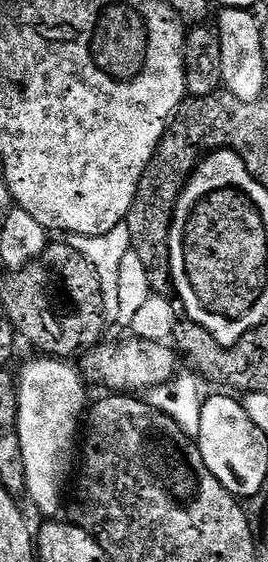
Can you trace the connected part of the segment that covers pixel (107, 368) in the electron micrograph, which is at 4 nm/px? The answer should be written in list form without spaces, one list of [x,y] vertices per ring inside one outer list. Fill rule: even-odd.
[[[128,338],[120,344],[100,342],[84,351],[81,359],[81,372],[92,385],[104,384],[107,390],[115,394],[135,394],[142,390],[150,390],[157,384],[162,384],[176,371],[174,347],[157,341],[147,341]]]

